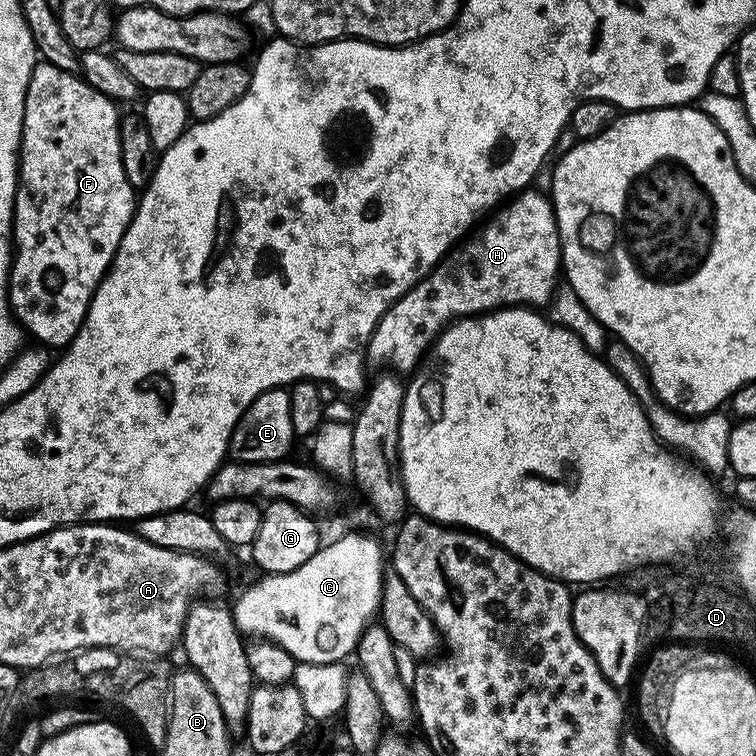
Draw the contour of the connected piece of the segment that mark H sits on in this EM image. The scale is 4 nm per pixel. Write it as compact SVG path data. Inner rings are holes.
M532 191L518 192L503 206L495 209L471 235L443 256L434 270L422 278L422 282L415 284L405 296L390 306L390 310L386 310L368 343L367 359L371 363L373 360L376 364L385 364L388 367L385 369L396 374L411 374L420 367L436 337L452 321L494 312L498 308L540 306L536 304L547 305L551 301L562 276L560 231L551 199L543 191Z

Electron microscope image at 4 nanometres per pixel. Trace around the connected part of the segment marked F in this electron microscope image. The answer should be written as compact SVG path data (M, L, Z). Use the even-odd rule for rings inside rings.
M47 62L37 63L32 71L32 77L26 90L26 102L24 103L24 121L20 131L20 154L18 157L18 171L16 173L16 201L14 202L14 214L12 215L12 271L8 273L8 304L12 307L12 314L20 322L21 328L33 341L47 346L52 350L63 350L68 347L70 341L76 337L82 322L88 313L90 302L102 282L102 278L108 273L108 267L112 264L114 254L122 242L122 234L132 221L132 215L136 212L138 203L137 189L127 181L126 172L123 170L122 146L120 145L120 123L122 112L119 112L117 101L112 100L106 94L94 92L83 75L58 70L58 66Z

